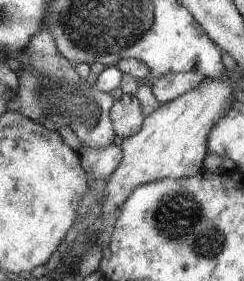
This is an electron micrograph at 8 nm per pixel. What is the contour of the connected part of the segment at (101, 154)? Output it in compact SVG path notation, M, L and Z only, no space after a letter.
M117 144L101 148L86 147L80 152L83 168L97 183L106 183L124 157L123 149Z

